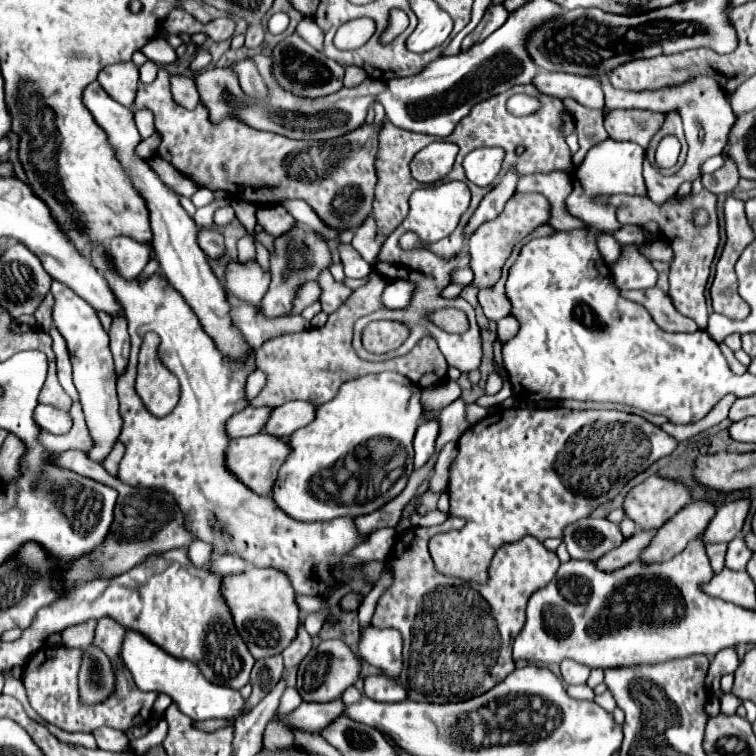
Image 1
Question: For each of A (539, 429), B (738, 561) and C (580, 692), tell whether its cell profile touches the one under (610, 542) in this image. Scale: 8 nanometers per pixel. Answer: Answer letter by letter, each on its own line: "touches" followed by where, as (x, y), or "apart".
A: touches (574, 523)
B: apart
C: apart

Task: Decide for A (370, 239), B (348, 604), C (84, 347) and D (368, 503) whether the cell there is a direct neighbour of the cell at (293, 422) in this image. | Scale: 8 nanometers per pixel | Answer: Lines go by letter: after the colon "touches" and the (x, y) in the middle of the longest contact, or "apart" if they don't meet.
A: apart
B: apart
C: apart
D: touches (304, 425)

